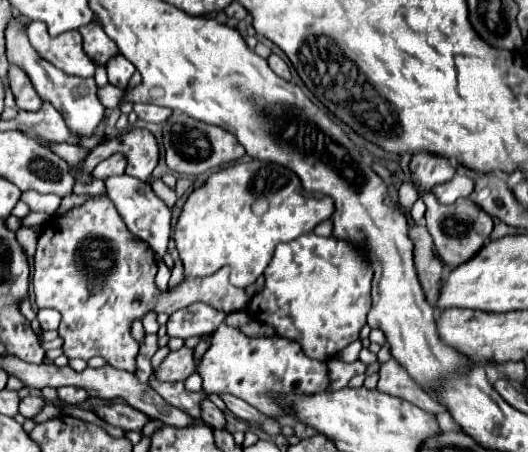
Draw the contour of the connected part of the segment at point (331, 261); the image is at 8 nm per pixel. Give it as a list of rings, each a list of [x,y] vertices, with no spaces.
[[[314,233],[302,235],[290,243],[280,243],[274,251],[272,261],[268,263],[264,277],[264,289],[254,295],[246,307],[246,313],[262,323],[270,323],[276,329],[278,337],[288,337],[300,343],[302,351],[310,359],[318,359],[326,363],[328,359],[336,357],[344,347],[360,337],[360,329],[366,325],[366,315],[372,307],[370,297],[370,281],[372,271],[366,257],[354,249],[352,243],[334,239],[334,237],[318,237]]]

